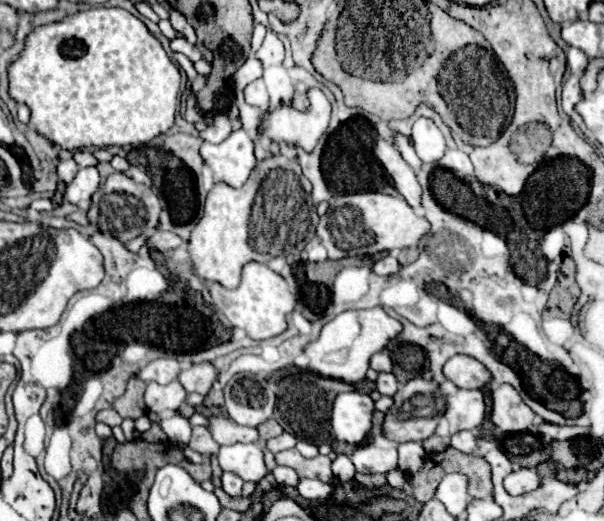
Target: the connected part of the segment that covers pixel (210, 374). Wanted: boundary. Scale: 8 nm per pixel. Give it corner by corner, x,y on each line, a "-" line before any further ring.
200,363
200,365
192,365
190,369
182,371
178,381
186,389
186,393
208,395
208,391
212,389
212,383
216,381
216,377
218,377
218,373
210,363

